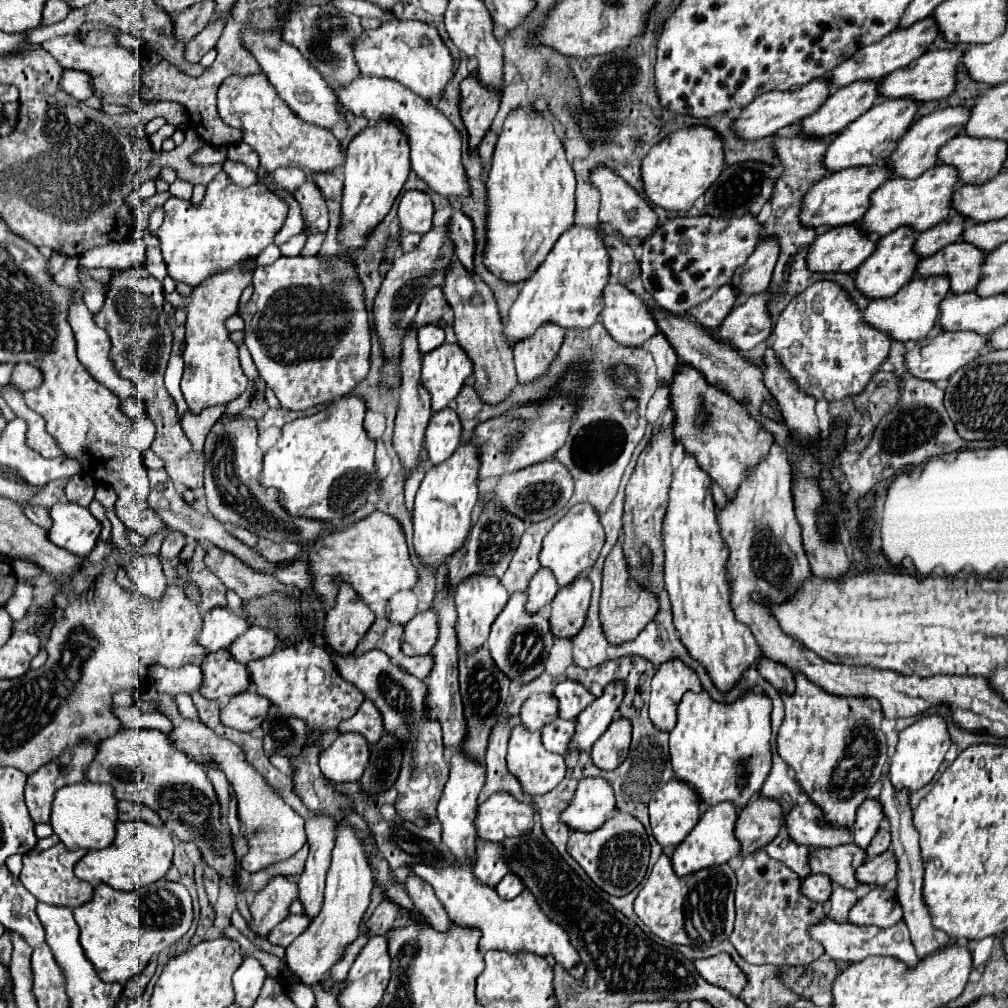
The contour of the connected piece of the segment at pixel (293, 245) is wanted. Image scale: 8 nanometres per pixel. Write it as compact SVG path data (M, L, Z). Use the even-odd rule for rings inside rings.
M300 233L300 235L296 235L296 237L292 237L290 241L286 241L284 245L280 245L280 253L282 255L300 255L300 251L302 251L302 247L304 247L304 243L306 243L306 233Z

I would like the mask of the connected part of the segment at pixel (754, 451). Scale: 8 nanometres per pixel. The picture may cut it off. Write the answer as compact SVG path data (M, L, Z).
M682 363L670 383L670 405L674 411L674 439L684 445L686 455L692 455L696 463L708 471L728 499L734 497L738 485L746 479L746 473L752 471L770 451L774 435L766 429L756 431L756 421L736 399L714 385L708 385L700 371L686 363Z

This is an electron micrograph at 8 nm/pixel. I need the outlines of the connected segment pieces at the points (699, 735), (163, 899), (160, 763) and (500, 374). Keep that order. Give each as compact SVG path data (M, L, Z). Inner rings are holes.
M688 691L678 705L676 727L670 731L670 761L676 779L688 783L700 803L734 803L738 809L762 789L772 769L770 749L772 701L762 693L746 693L732 705L720 705L706 691Z
M160 879L150 887L142 887L138 891L116 891L108 885L98 885L94 889L94 899L86 905L74 909L74 919L80 927L80 945L86 957L96 967L96 973L106 983L126 983L130 977L138 975L150 961L152 955L158 955L168 945L174 945L192 923L192 901L184 885Z
M118 729L116 735L104 739L98 745L98 753L96 753L92 765L86 769L86 779L94 781L94 783L110 785L114 789L114 797L118 801L132 801L132 803L140 803L140 805L154 809L160 815L160 819L164 821L164 827L172 835L180 837L182 841L192 839L198 845L206 865L216 869L220 875L228 877L228 881L232 885L236 883L236 859L238 857L232 849L228 825L222 823L222 819L220 819L220 805L218 805L214 787L212 787L210 779L206 777L204 767L200 763L192 761L182 751L178 751L162 731L156 731L156 729Z
M454 261L448 267L446 281L442 285L446 301L450 303L450 307L454 311L454 333L458 337L458 343L462 345L462 349L468 353L468 357L474 363L474 379L476 379L474 387L476 387L478 397L484 403L488 403L488 405L498 405L504 399L508 399L510 393L516 387L516 371L514 371L514 361L512 361L512 347L504 339L504 333L502 333L504 325L500 321L498 307L496 307L496 301L494 301L494 295L492 295L490 287L478 275L472 275L472 279L476 283L476 293L482 297L482 307L472 307L470 299L462 299L456 293L456 279L460 275L466 275L466 269L462 267L462 263Z

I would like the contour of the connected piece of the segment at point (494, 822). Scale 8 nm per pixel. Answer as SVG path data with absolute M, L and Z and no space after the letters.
M494 793L478 807L476 833L484 841L500 843L508 837L530 833L534 825L532 801L520 803L508 793Z

